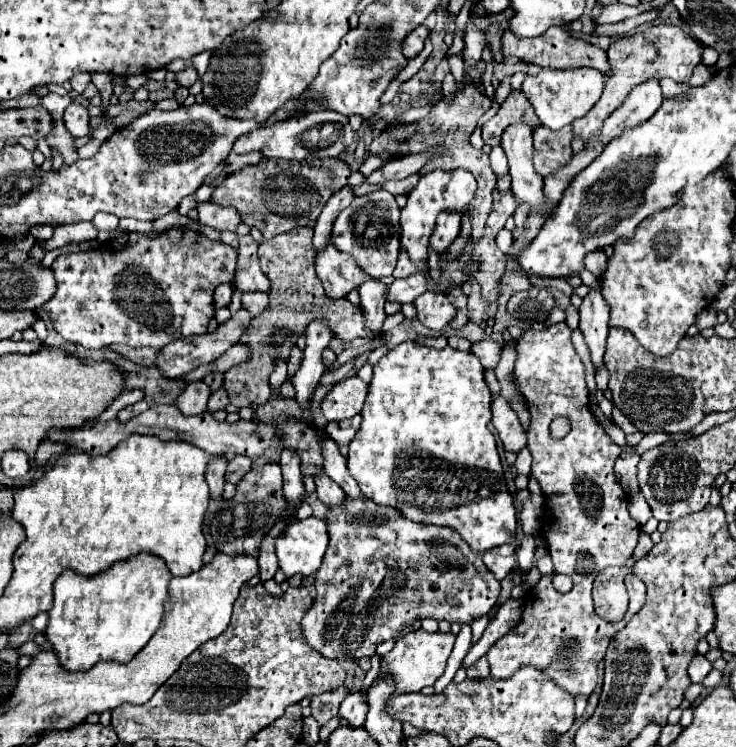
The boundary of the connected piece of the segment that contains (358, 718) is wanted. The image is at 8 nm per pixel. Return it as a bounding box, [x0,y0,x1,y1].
[340,693,368,727]

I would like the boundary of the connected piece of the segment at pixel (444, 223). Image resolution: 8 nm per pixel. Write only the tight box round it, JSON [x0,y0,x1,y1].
[430,213,460,251]

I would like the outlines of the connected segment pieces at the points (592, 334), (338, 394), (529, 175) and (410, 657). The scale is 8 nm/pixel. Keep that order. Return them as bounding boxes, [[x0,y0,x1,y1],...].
[[578,289,610,371],[322,377,368,421],[502,125,544,207],[376,629,456,695]]

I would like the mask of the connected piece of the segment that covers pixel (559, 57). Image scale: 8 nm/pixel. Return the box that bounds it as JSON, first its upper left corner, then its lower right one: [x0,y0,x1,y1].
[502,27,610,77]

